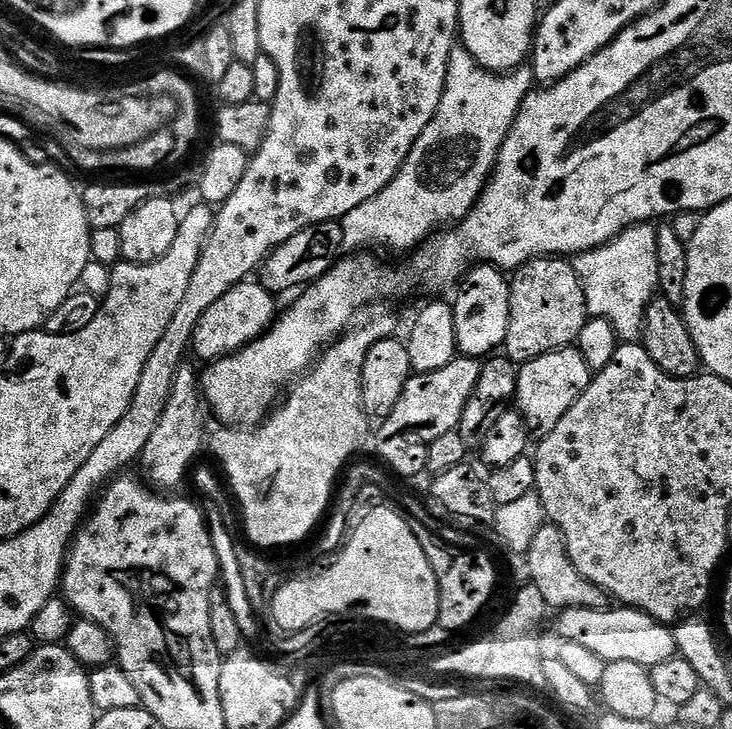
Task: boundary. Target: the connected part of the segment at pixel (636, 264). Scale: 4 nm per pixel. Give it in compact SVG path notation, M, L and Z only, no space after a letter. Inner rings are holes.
M651 223L636 224L619 232L609 243L573 257L572 265L582 286L589 317L603 317L613 326L622 342L633 343L643 333L644 314L658 288L658 254L656 228Z

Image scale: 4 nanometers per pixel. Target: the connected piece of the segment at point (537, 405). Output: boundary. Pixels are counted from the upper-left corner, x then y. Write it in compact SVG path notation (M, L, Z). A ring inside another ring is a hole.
M575 346L547 352L519 365L514 408L526 422L529 433L536 438L548 436L550 430L562 422L566 410L574 406L586 386L590 386L593 375L590 366L586 366L586 358L582 358Z

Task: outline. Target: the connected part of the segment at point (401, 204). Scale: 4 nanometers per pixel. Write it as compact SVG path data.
M457 46L453 48L450 58L448 59L448 69L446 70L446 82L444 83L442 102L438 102L438 110L434 114L434 118L426 126L426 130L422 130L420 137L413 142L410 154L404 159L404 165L401 166L395 178L393 178L381 192L374 194L374 198L362 202L362 206L354 206L354 210L350 210L350 214L346 214L343 220L339 221L340 228L344 231L344 248L348 250L376 250L372 248L389 248L392 252L405 252L405 254L408 254L419 248L420 245L437 230L463 220L464 217L468 215L468 211L476 204L476 199L483 191L484 185L488 181L488 177L492 175L492 170L496 167L496 159L500 153L502 142L508 137L508 131L512 128L512 124L516 120L516 115L520 112L524 97L527 96L529 92L533 91L533 88L534 77L532 75L531 67L521 66L507 74L491 72L490 70L483 68L464 47Z

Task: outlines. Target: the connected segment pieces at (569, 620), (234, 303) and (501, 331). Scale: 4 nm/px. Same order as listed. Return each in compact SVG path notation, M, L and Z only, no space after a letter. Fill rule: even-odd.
M605 606L602 608L565 608L556 620L556 632L561 641L578 642L598 654L606 662L638 662L638 666L649 669L677 655L672 628L660 623L650 614L627 606Z
M259 282L234 285L198 318L190 341L191 351L196 351L197 358L204 360L203 362L218 360L221 356L230 356L239 351L249 340L256 339L271 325L278 314L276 300L277 297L266 291L264 285Z
M477 263L467 269L459 288L460 293L452 304L459 355L473 358L491 357L497 350L503 349L506 330L510 326L509 277L495 264Z

